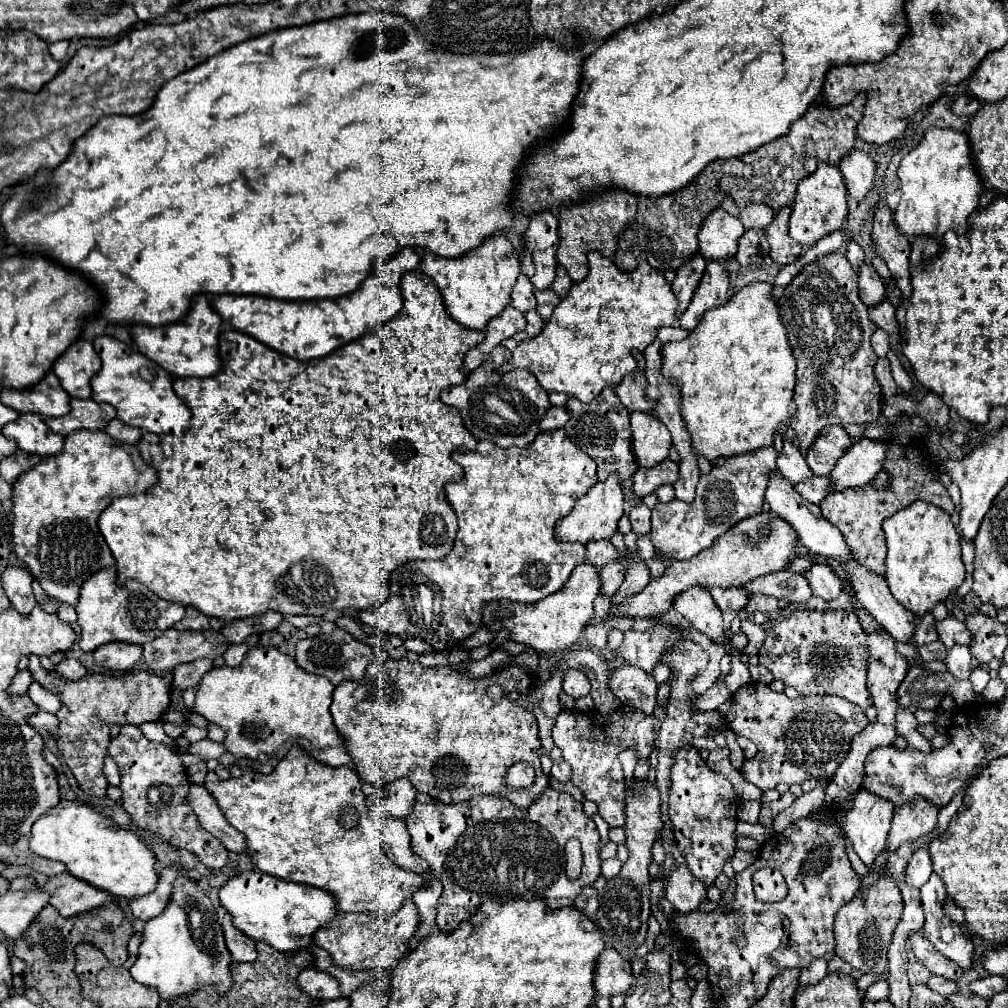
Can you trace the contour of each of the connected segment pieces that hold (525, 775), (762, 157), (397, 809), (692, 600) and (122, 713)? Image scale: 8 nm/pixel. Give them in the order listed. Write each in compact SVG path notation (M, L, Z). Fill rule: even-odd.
M515 764L509 772L507 772L507 784L517 788L517 786L529 786L529 764Z
M859 92L857 98L851 104L817 112L813 106L807 110L803 118L799 118L787 136L781 136L749 154L743 154L741 160L749 162L753 166L753 176L749 180L745 178L731 178L729 182L729 196L735 200L737 206L761 202L767 204L773 210L779 210L783 206L791 206L795 200L795 190L799 180L813 174L819 162L831 162L839 164L839 160L853 150L855 142L855 128L859 120L863 118L863 106L865 106L865 92Z
M399 778L393 784L387 784L381 792L367 796L367 806L375 818L401 818L405 820L415 804L415 788L409 780Z
M689 588L689 592L685 592L685 596L677 596L677 604L673 604L673 608L687 618L691 628L709 636L713 642L727 648L735 660L739 660L741 652L731 646L731 640L727 638L727 632L725 632L723 614L715 606L713 598L709 596L709 590Z
M31 655L28 658L28 668L34 681L46 690L56 693L61 700L61 710L55 714L59 718L59 726L55 732L49 732L51 738L57 742L57 750L61 752L65 764L71 768L83 792L91 796L105 796L109 784L103 776L103 760L111 744L111 726L159 722L163 718L163 712L167 712L167 708L171 706L171 676L167 684L163 676L155 676L143 670L133 670L125 674L99 672L71 682L65 678L59 680L57 674L42 668L37 656Z

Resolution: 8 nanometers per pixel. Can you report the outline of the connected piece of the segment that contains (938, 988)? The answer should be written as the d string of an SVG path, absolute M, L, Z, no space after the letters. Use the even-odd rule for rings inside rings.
M931 976L931 978L927 980L927 986L929 986L933 992L941 994L941 996L957 994L955 982L953 982L953 980L947 980L947 978L941 978L941 976Z

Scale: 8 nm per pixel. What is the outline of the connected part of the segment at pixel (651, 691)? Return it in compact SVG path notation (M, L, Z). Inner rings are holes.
M627 664L615 668L609 676L607 686L625 706L631 706L643 714L651 714L655 710L657 684L653 676L641 672L641 668Z

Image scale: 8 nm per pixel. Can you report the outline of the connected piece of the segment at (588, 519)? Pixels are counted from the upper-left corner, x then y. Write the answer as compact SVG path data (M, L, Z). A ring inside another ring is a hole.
M611 474L605 482L597 482L585 496L575 502L575 508L557 522L555 540L557 542L581 542L587 544L591 540L611 540L617 532L617 522L623 516L623 492L615 474Z

